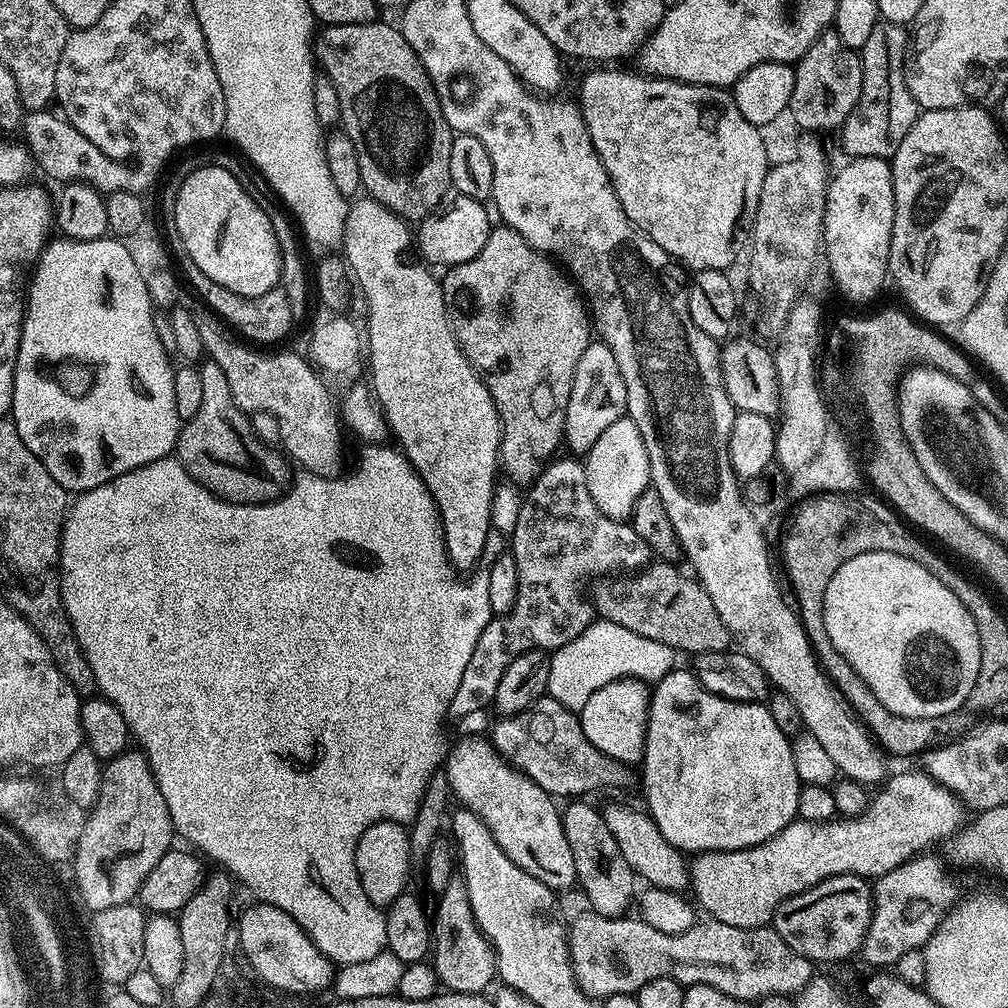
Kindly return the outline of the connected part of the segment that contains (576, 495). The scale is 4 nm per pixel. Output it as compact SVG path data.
M553 459L544 465L543 472L527 485L523 493L522 510L518 510L518 526L510 534L510 551L518 566L518 598L514 598L514 606L509 612L493 615L492 620L478 634L478 643L474 645L474 654L470 654L470 662L462 674L462 682L458 682L458 690L454 698L450 698L447 719L464 720L483 708L491 709L496 703L498 682L502 682L502 674L518 658L518 654L526 654L526 650L542 648L555 650L566 646L566 642L574 642L597 619L598 612L593 601L588 601L588 587L603 576L632 574L643 569L653 559L652 547L632 529L631 523L615 520L602 510L590 498L590 490L586 490L586 474L583 463L576 460Z

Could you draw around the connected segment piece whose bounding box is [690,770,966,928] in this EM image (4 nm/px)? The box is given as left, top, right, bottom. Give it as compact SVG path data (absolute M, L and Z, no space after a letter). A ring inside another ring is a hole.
M919 771L889 775L879 789L881 792L869 799L868 808L861 816L852 819L837 818L826 822L806 822L797 818L777 836L753 848L733 852L704 852L697 855L690 864L690 886L692 890L696 890L697 900L708 911L711 919L726 922L726 926L763 928L773 923L776 907L782 901L818 886L818 882L826 878L879 878L908 860L927 853L931 844L936 844L947 836L955 837L965 823L965 805L955 792L939 784L927 771Z

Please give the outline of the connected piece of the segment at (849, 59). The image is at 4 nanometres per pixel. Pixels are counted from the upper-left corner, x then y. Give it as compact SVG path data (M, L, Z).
M825 30L806 50L806 54L795 61L796 81L794 94L788 103L797 125L805 133L832 132L843 128L846 118L855 110L862 94L862 62L860 52L848 48L834 30Z

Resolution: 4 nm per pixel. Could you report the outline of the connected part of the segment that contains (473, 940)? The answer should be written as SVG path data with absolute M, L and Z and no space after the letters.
M454 878L446 890L438 893L436 912L431 913L432 950L430 963L436 969L436 977L449 992L487 993L492 979L497 979L496 952L492 943L480 932L474 914L470 910L470 898L466 894L463 879Z

